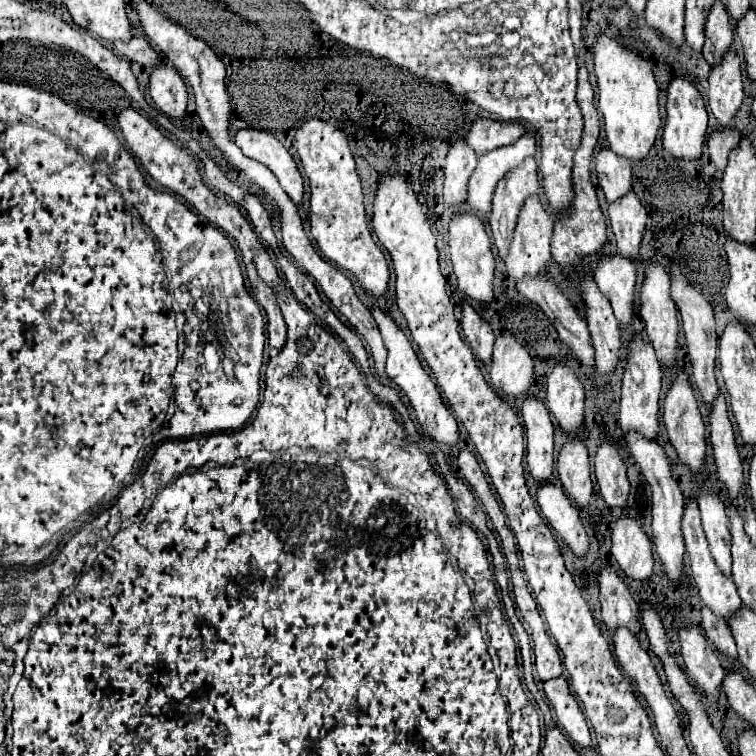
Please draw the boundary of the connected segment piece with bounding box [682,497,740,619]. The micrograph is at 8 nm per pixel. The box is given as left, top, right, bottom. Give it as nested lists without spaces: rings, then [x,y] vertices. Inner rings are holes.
[[[688,497],[686,499],[686,505],[684,505],[684,521],[682,521],[682,533],[684,533],[684,543],[686,543],[686,551],[690,555],[690,567],[692,567],[692,573],[694,573],[694,581],[700,589],[700,597],[702,601],[720,617],[724,619],[730,619],[738,609],[740,609],[740,597],[736,593],[736,585],[730,577],[724,577],[724,573],[720,573],[718,565],[712,561],[712,555],[710,555],[710,549],[708,549],[708,541],[704,537],[704,529],[700,525],[700,511],[698,511],[698,505],[696,505],[696,499],[694,497]]]

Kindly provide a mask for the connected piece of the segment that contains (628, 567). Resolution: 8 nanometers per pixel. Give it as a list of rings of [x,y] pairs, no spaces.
[[[622,515],[614,521],[612,557],[630,579],[644,581],[652,575],[652,541],[636,519]]]

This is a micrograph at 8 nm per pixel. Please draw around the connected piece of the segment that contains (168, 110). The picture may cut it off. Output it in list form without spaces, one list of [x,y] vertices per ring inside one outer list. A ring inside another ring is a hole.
[[[154,67],[150,73],[150,97],[170,117],[186,113],[186,85],[174,67]]]

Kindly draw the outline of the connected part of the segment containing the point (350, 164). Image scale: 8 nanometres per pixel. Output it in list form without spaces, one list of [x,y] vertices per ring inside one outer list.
[[[310,119],[296,129],[292,145],[296,147],[304,173],[310,181],[310,231],[322,255],[330,263],[354,273],[370,297],[386,295],[390,271],[366,221],[362,185],[348,139],[334,125],[322,119]]]

